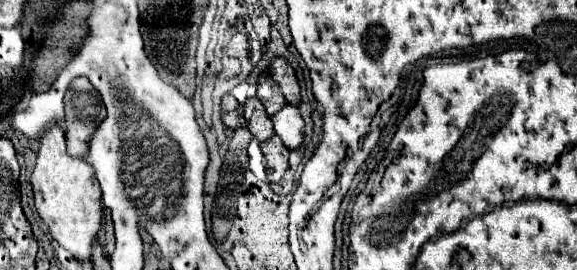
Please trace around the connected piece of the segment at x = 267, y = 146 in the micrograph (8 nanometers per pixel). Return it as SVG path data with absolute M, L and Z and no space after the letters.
M273 135L271 139L261 143L261 151L267 159L267 179L271 183L279 183L281 177L287 171L287 159L289 159L289 149L283 147L281 139Z

